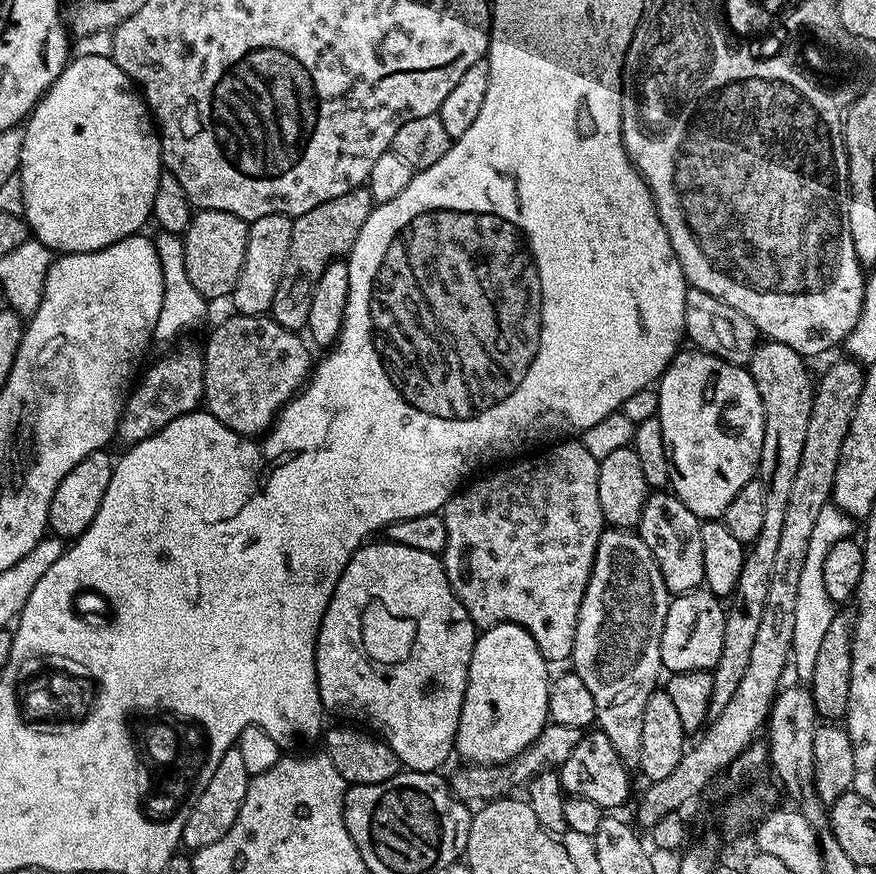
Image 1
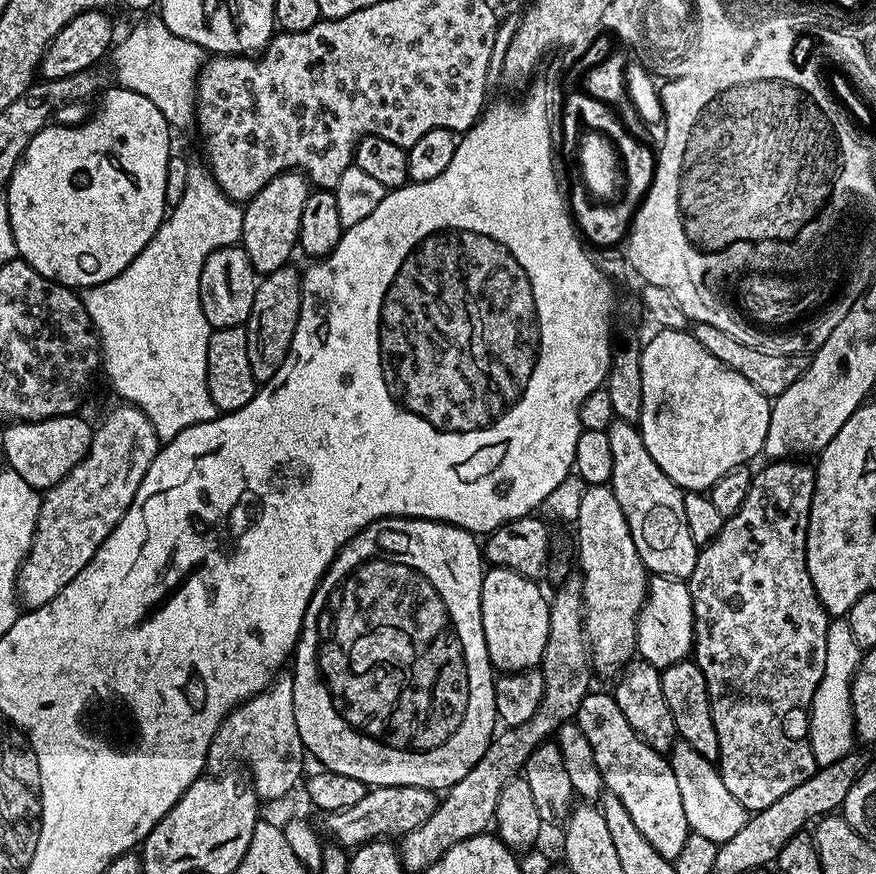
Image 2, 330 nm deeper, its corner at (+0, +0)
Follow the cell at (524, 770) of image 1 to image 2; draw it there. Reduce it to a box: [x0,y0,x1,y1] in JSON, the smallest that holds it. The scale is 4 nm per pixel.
[323,786,438,850]

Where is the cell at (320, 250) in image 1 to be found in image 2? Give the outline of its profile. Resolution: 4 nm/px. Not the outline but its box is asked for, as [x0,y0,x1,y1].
[246,266,300,383]

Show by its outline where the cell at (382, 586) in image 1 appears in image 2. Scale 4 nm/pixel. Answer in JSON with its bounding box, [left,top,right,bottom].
[290,516,498,790]

